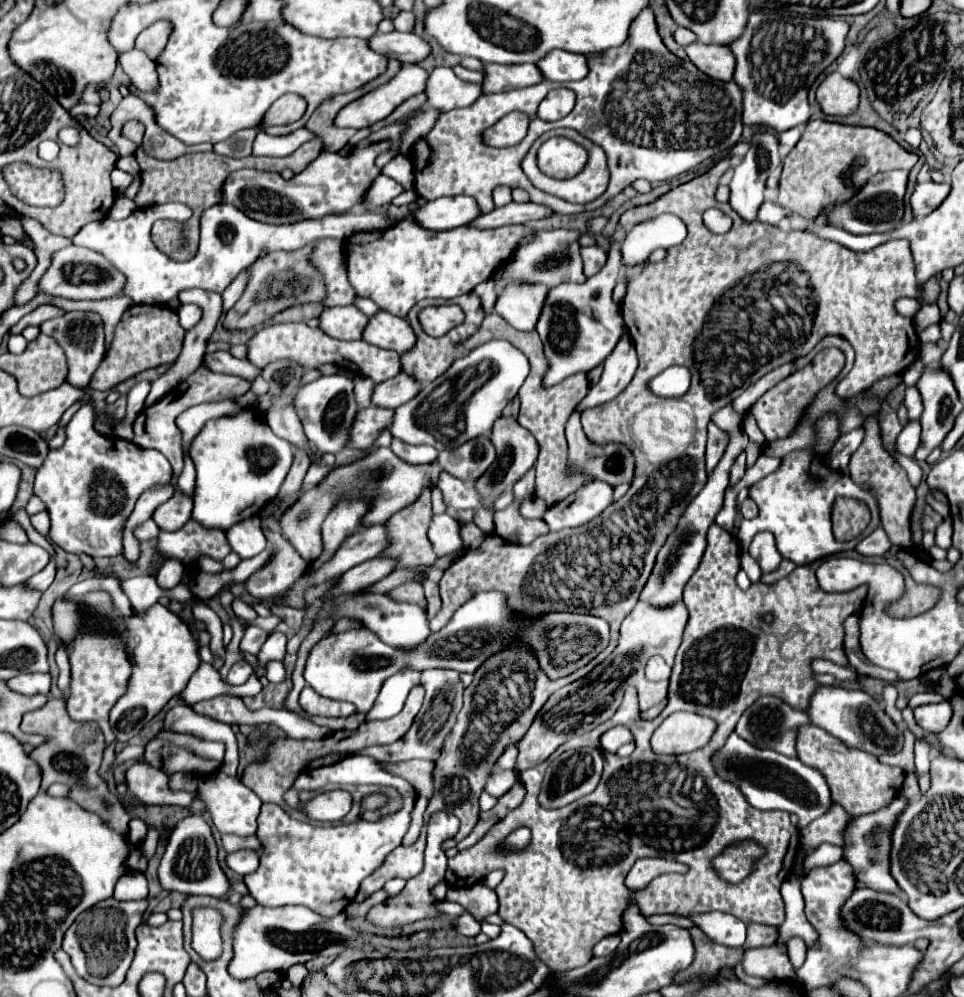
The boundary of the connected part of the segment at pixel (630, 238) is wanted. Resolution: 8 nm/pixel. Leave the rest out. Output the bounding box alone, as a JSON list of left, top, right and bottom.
[621,214,683,266]

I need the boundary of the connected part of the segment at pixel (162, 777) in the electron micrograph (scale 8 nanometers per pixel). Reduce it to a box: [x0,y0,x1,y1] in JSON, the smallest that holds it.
[127,762,195,806]

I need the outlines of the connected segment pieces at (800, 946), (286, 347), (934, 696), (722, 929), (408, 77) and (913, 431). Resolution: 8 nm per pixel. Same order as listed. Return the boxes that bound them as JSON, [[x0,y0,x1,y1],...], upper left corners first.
[[787,938,805,972],[247,322,401,384],[909,692,945,708],[691,914,745,948],[333,64,427,130],[897,422,921,456]]

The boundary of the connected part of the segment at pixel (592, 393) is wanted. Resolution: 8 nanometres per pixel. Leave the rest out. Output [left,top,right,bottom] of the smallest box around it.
[575,333,637,412]

